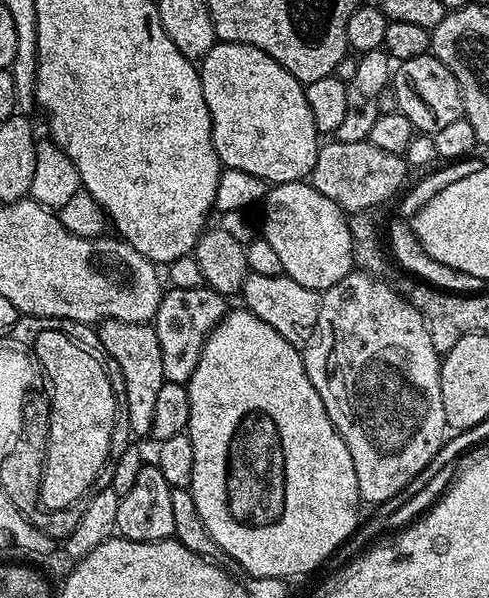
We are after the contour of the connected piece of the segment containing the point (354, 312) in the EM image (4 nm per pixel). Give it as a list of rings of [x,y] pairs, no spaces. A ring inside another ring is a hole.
[[[351,271],[331,289],[323,292],[320,297],[320,315],[318,316],[316,339],[305,346],[302,362],[308,371],[308,379],[312,379],[312,387],[316,387],[320,399],[328,411],[328,419],[332,419],[340,439],[344,439],[344,443],[348,447],[348,455],[352,455],[352,467],[356,467],[358,496],[365,504],[367,501],[368,506],[378,506],[408,487],[428,467],[433,457],[446,444],[448,426],[444,415],[444,399],[440,395],[440,371],[442,370],[440,354],[432,345],[432,335],[429,333],[429,327],[420,311],[409,299],[399,294],[391,282],[374,277],[370,273]]]

